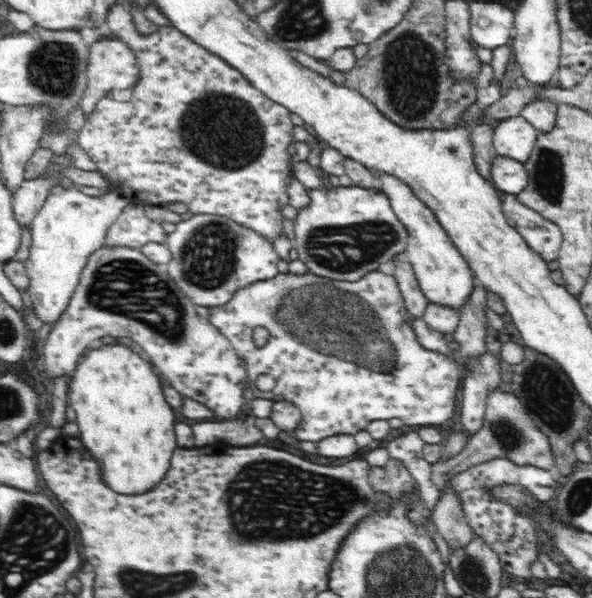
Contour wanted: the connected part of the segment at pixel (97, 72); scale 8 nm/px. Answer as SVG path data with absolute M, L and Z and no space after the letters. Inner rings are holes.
M112 34L109 37L96 38L90 44L90 64L88 64L86 72L86 92L84 92L80 102L85 120L90 118L98 100L104 97L107 92L134 87L139 76L140 69L138 61L132 49Z

